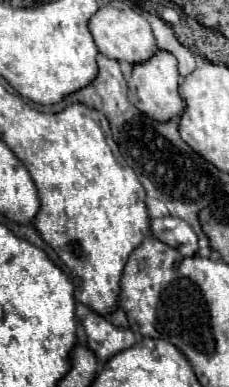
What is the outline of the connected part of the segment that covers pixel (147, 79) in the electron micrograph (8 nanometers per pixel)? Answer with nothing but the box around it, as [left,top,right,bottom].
[128,51,186,123]

